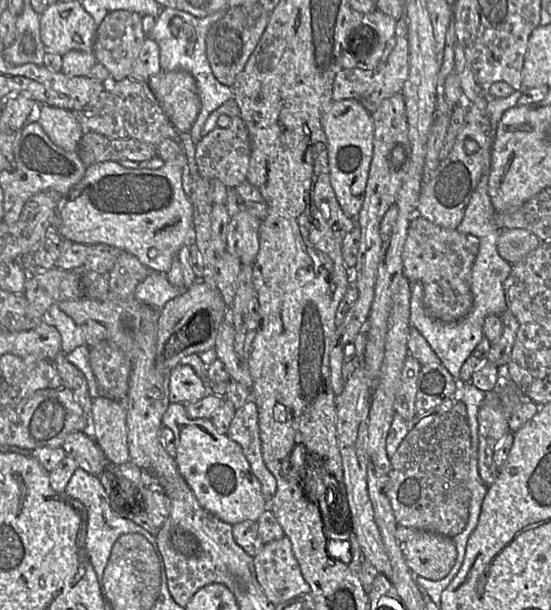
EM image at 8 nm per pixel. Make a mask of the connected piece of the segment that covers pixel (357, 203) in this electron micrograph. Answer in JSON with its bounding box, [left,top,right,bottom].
[322,99,374,220]

